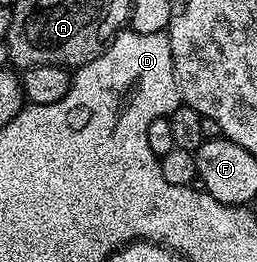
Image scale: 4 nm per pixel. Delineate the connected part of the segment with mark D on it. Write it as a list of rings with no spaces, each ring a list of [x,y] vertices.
[[[125,28],[109,42],[108,46],[85,66],[79,67],[78,74],[92,74],[108,84],[108,90],[116,90],[118,86],[124,86],[124,98],[140,98],[140,114],[148,120],[148,110],[154,112],[154,118],[163,118],[174,113],[181,106],[180,93],[174,80],[174,64],[170,52],[170,40],[167,33],[139,34],[136,30]]]

